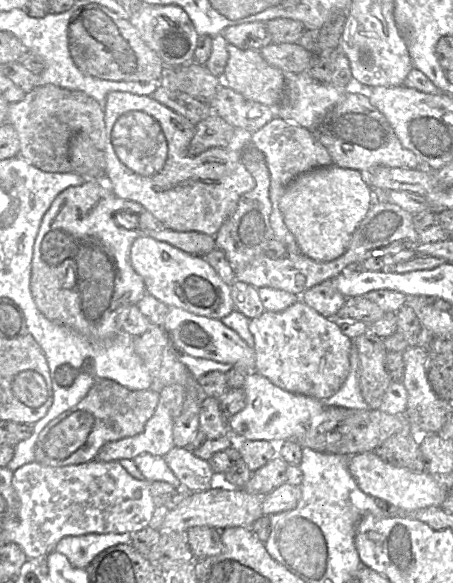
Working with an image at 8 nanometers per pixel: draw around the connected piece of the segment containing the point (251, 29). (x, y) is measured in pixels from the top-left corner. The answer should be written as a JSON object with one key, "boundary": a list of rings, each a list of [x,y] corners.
{"boundary":[[[255,21],[229,26],[222,32],[229,44],[242,50],[259,50],[272,43],[272,35],[266,22]]]}

